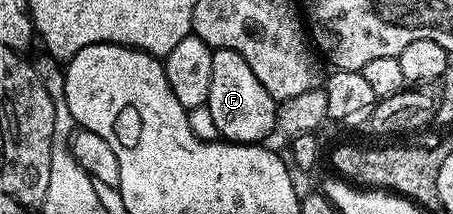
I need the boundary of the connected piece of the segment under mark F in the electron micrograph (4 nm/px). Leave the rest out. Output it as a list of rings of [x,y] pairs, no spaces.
[[[233,50],[212,51],[210,64],[210,96],[206,103],[210,116],[218,128],[220,138],[225,142],[250,142],[260,144],[268,133],[276,130],[276,111],[278,103],[272,99],[270,92],[262,88],[258,76],[250,69],[250,64]]]

